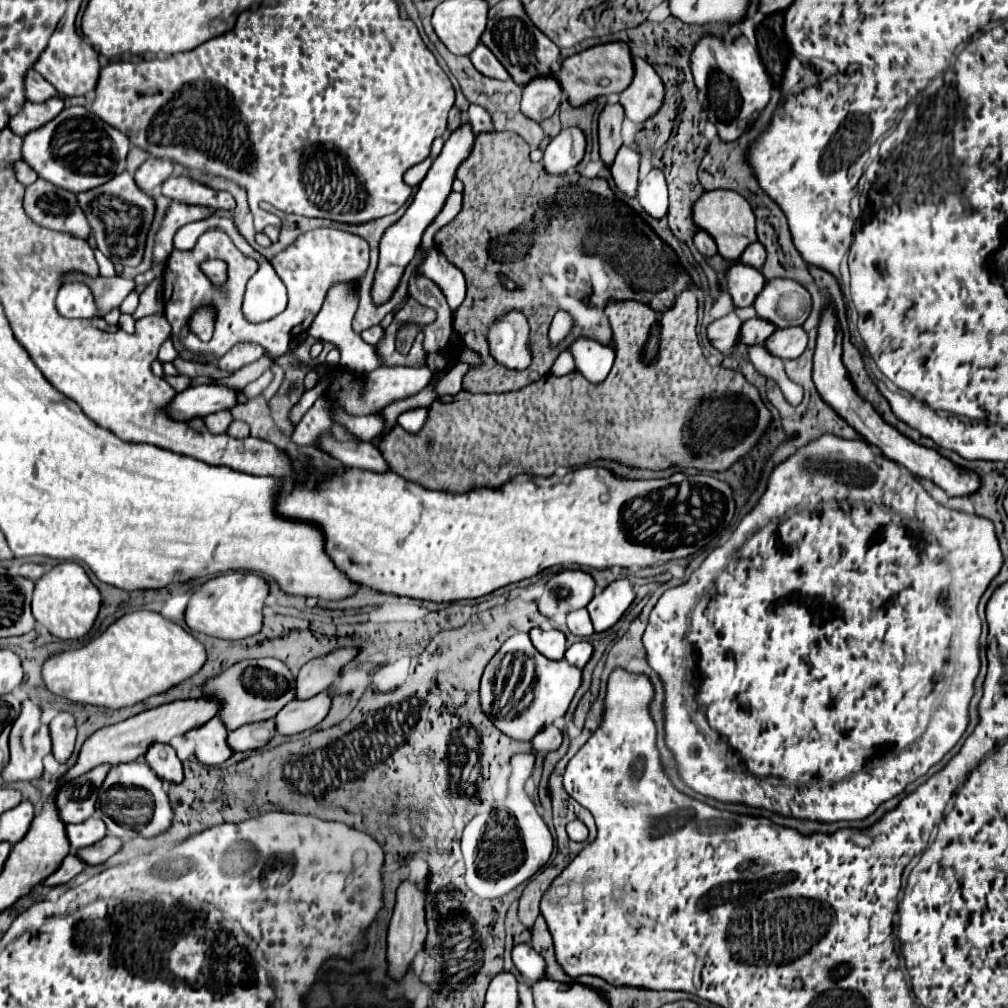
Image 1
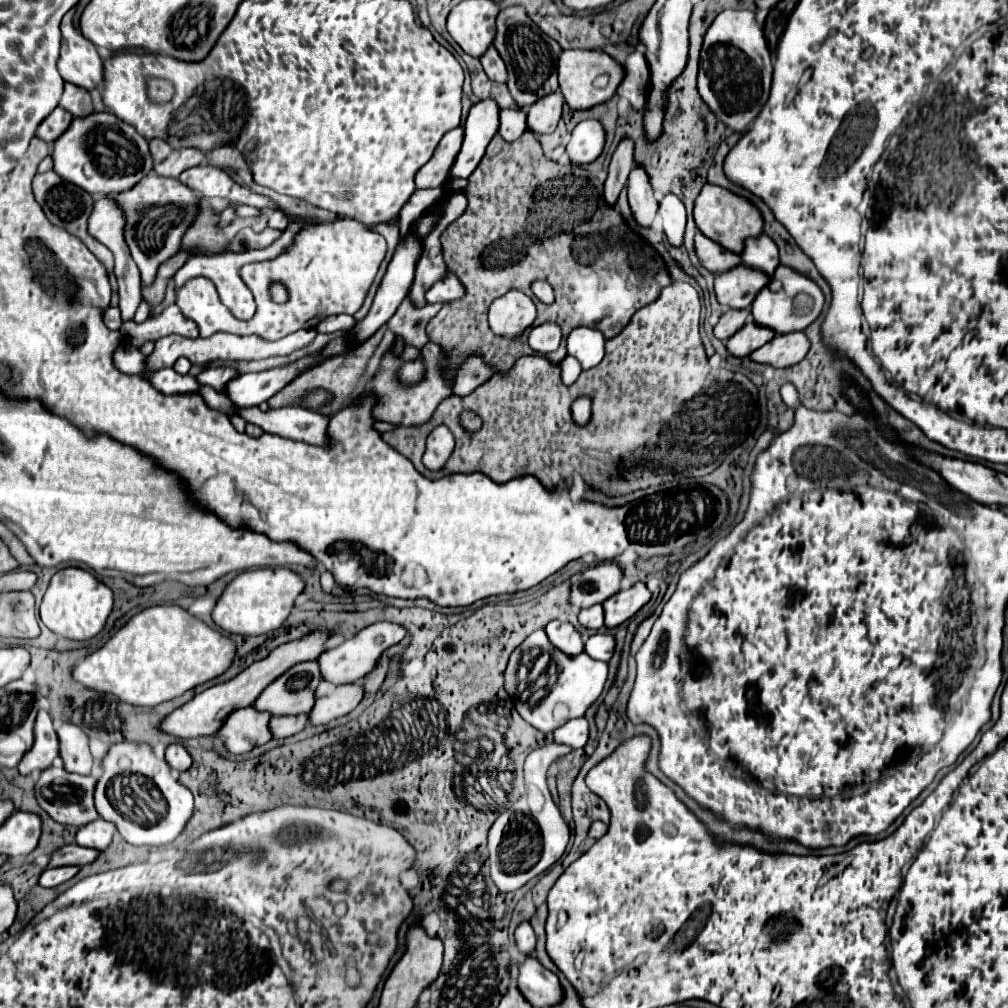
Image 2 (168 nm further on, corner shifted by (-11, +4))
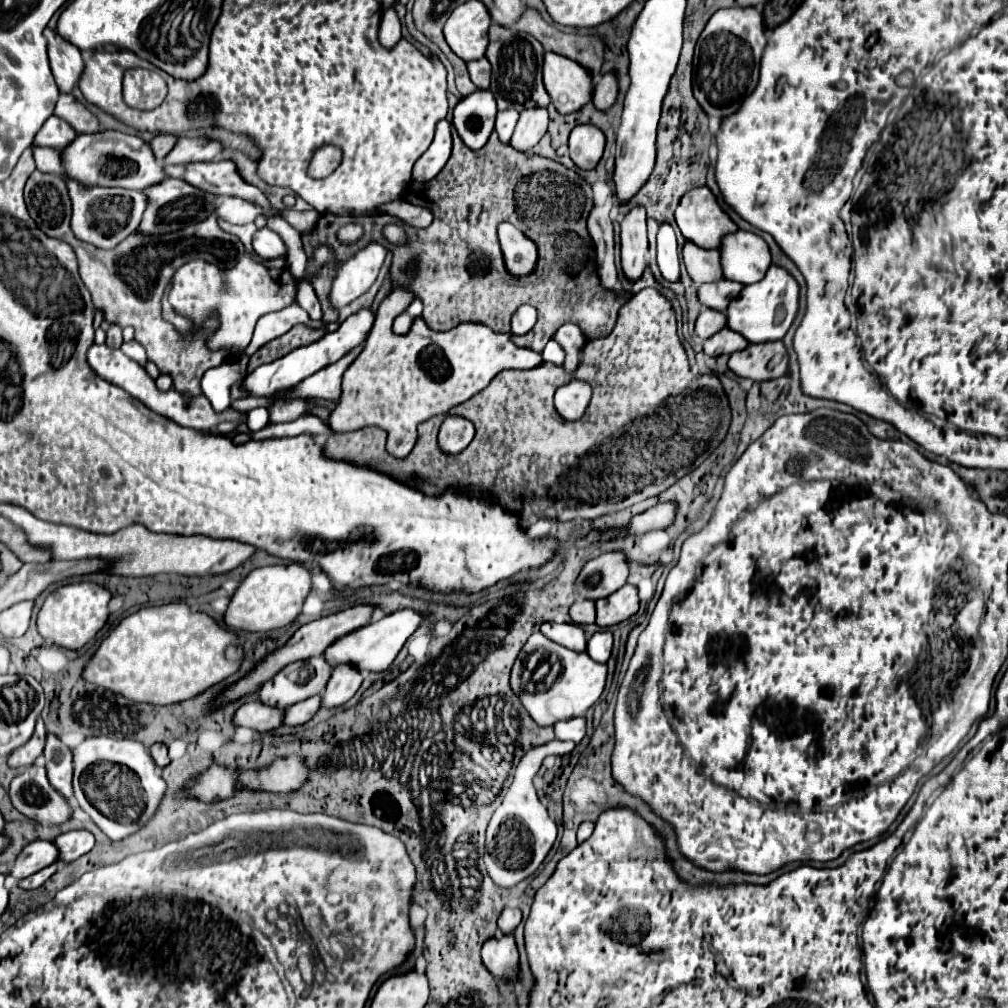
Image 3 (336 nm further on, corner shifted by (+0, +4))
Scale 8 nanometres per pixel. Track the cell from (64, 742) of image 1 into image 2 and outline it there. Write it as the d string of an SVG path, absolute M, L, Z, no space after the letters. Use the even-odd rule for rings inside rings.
M64 723L58 729L60 739L60 757L68 773L88 775L92 769L92 755L88 749L88 735L72 723Z

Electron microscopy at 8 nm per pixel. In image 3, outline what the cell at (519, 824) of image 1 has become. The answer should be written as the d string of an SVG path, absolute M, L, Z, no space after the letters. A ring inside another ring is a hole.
M561 741L563 743L563 753L525 753L515 769L513 783L499 805L499 809L493 813L489 827L487 827L487 843L485 843L485 865L487 873L493 879L495 885L499 887L513 887L521 883L523 879L531 877L547 853L551 851L555 839L557 839L557 825L549 817L547 809L541 805L535 787L533 787L533 777L537 775L541 761L547 755L567 755L573 751L575 743L573 741Z

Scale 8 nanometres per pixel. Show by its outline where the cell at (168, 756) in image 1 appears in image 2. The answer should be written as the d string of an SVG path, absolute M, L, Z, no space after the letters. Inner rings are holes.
M178 743L168 745L168 749L166 749L166 761L168 761L168 765L170 765L172 769L176 769L176 771L186 771L186 769L192 765L192 757L190 757L188 751L186 751L182 745L178 745Z

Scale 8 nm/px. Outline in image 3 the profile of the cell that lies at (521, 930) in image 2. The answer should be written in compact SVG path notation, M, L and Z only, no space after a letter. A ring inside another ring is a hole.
M507 907L507 909L503 909L503 913L499 917L499 931L503 935L511 935L519 923L521 923L521 911Z

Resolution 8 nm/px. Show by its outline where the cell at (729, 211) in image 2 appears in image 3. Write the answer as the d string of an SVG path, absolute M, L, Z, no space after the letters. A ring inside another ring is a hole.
M709 187L685 193L675 209L675 221L685 239L703 245L705 249L719 249L721 239L739 229L735 221L717 205Z

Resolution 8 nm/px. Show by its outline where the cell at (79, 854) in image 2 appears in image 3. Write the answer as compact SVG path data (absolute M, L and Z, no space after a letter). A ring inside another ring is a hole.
M33 841L17 857L11 875L17 879L25 879L37 873L39 869L45 869L45 865L53 865L57 861L59 861L59 849L51 841Z

